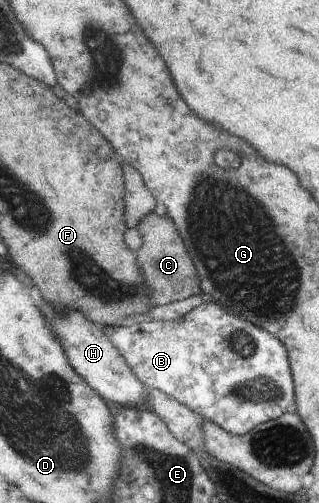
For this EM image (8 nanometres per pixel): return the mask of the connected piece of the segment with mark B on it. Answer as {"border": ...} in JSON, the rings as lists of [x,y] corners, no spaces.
{"border":[[[216,301],[203,302],[172,321],[152,320],[140,324],[107,327],[104,332],[116,344],[146,384],[161,389],[184,403],[195,415],[216,423],[231,435],[245,435],[262,423],[279,419],[284,413],[297,414],[294,381],[285,345],[271,333],[249,323]]]}

